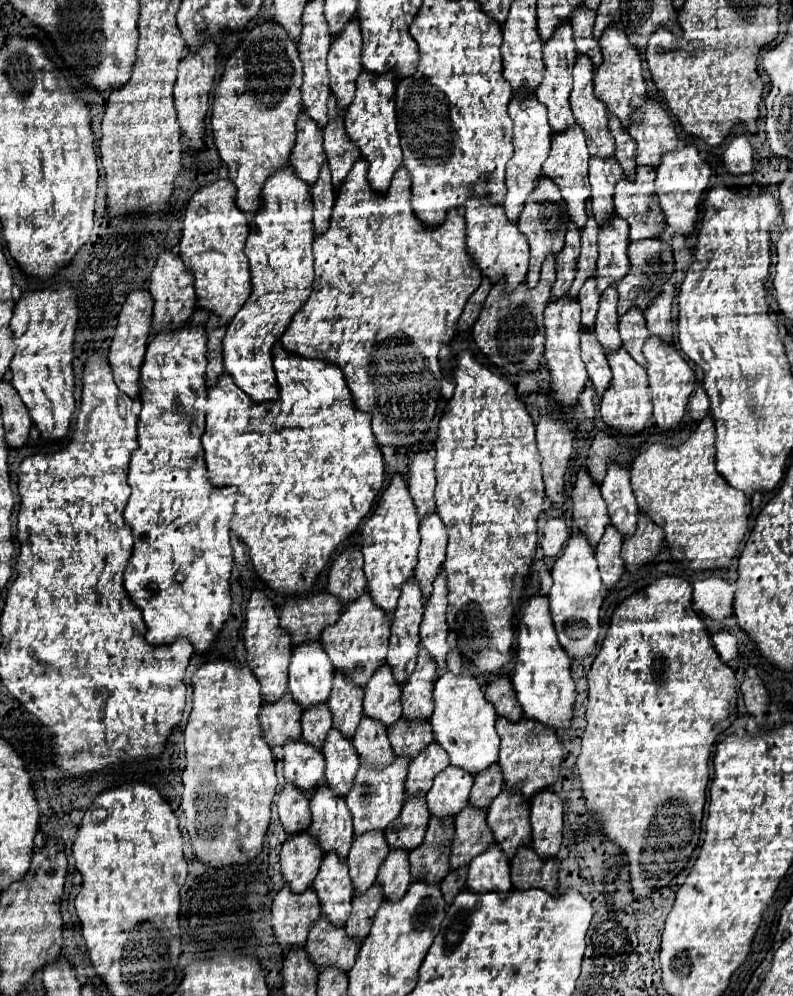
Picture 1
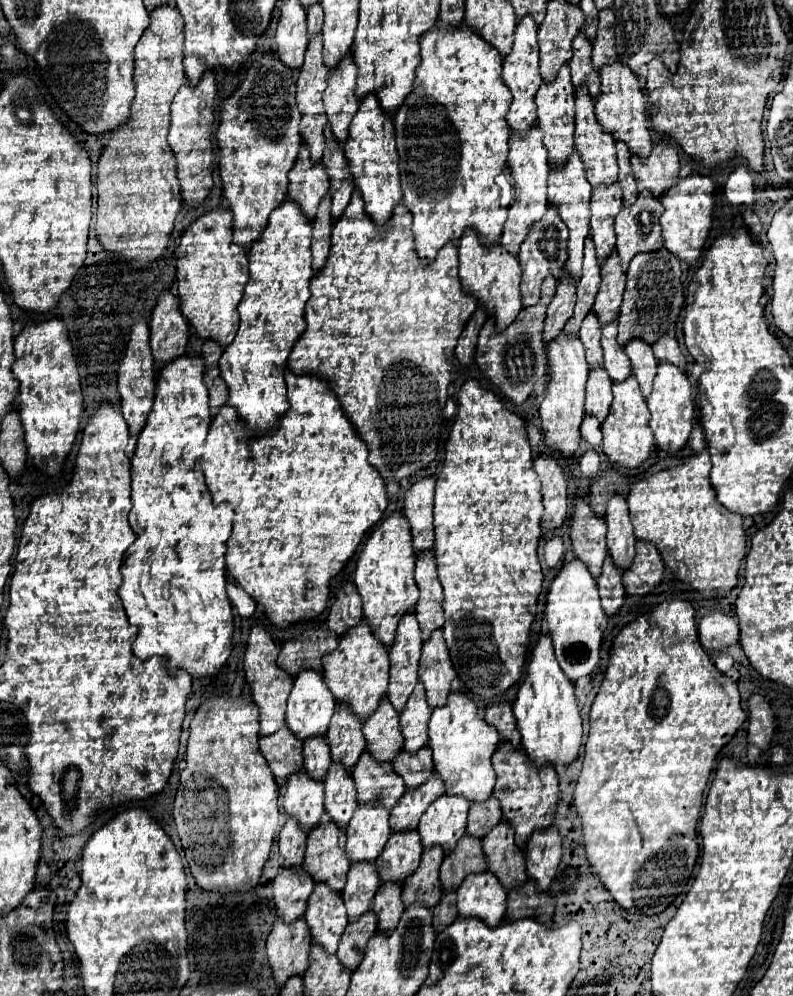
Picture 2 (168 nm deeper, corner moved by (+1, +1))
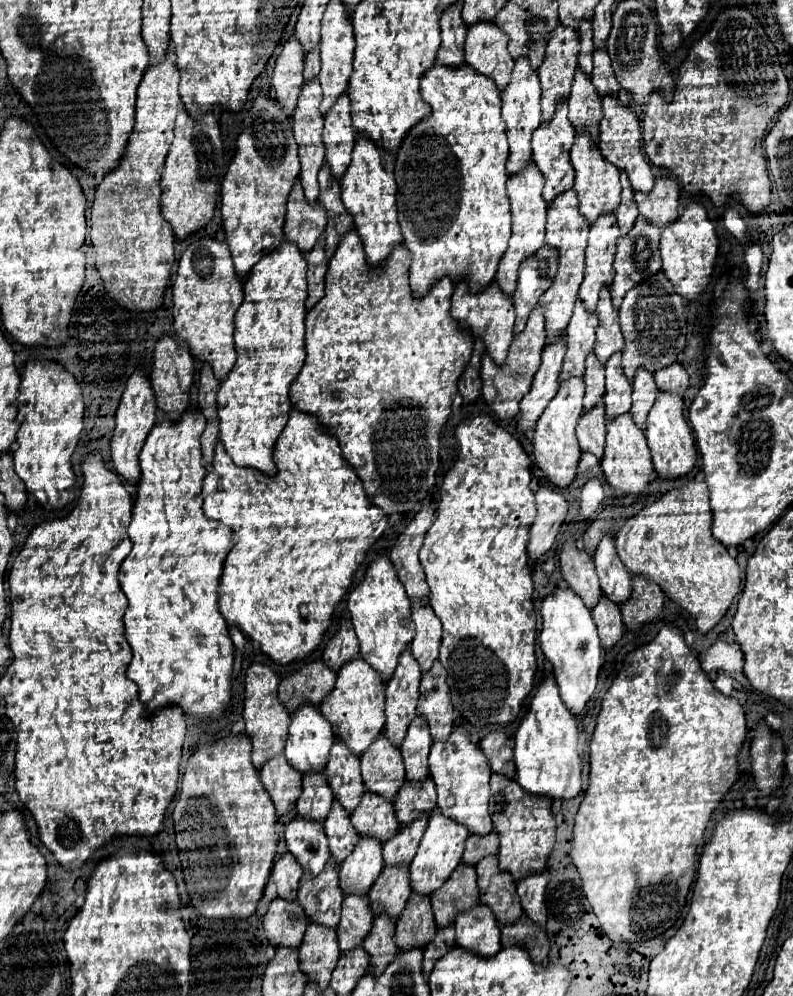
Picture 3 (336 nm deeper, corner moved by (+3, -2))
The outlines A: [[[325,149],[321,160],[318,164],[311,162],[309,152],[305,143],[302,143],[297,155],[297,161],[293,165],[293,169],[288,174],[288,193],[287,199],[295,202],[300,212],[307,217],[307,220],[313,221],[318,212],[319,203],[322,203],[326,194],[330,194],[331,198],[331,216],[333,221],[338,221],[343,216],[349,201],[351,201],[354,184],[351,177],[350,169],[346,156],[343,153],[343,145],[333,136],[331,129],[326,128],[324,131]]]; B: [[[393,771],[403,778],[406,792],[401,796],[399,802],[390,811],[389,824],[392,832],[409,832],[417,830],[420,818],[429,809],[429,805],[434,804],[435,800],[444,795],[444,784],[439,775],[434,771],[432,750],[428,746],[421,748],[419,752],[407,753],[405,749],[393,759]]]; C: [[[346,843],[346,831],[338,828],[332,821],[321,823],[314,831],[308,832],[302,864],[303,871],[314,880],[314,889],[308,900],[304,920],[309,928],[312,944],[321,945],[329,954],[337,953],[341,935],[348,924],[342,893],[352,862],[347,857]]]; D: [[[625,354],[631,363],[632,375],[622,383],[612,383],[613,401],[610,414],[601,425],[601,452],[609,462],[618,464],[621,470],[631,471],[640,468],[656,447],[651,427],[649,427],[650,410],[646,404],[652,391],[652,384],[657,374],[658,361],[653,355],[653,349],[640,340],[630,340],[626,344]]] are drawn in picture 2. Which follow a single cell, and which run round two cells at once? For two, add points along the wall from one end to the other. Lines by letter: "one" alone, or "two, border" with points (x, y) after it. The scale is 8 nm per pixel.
A: two, border (320, 160), (329, 182), (329, 192)
B: two, border (434, 771), (424, 783), (413, 789), (406, 790)
C: two, border (314, 883), (324, 882), (333, 891), (341, 893)
D: two, border (632, 375), (638, 383), (640, 393), (645, 399)

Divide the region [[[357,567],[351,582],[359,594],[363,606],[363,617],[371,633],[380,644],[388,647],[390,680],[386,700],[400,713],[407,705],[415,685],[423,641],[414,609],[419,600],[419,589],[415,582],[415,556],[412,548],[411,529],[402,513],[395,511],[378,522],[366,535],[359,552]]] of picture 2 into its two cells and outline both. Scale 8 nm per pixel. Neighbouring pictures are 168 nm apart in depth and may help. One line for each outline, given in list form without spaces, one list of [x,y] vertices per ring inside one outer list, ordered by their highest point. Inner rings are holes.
[[[395,511],[378,522],[366,535],[357,556],[351,582],[361,598],[364,620],[377,641],[390,648],[395,643],[400,620],[406,614],[414,613],[420,596],[414,577],[418,557],[412,548],[411,529],[403,514]]]
[[[414,613],[403,616],[398,624],[395,643],[388,649],[390,680],[386,700],[391,701],[398,713],[405,708],[418,683],[424,642]]]

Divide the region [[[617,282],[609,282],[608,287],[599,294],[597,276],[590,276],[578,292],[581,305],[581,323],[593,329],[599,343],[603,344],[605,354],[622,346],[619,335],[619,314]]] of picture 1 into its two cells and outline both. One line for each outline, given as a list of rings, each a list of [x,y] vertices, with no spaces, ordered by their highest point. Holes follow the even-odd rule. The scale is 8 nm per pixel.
[[[590,276],[578,292],[578,302],[581,305],[581,323],[587,329],[593,329],[599,306],[597,276]]]
[[[609,282],[605,291],[600,294],[599,306],[593,330],[599,343],[603,344],[605,354],[622,346],[619,335],[619,314],[617,282]]]

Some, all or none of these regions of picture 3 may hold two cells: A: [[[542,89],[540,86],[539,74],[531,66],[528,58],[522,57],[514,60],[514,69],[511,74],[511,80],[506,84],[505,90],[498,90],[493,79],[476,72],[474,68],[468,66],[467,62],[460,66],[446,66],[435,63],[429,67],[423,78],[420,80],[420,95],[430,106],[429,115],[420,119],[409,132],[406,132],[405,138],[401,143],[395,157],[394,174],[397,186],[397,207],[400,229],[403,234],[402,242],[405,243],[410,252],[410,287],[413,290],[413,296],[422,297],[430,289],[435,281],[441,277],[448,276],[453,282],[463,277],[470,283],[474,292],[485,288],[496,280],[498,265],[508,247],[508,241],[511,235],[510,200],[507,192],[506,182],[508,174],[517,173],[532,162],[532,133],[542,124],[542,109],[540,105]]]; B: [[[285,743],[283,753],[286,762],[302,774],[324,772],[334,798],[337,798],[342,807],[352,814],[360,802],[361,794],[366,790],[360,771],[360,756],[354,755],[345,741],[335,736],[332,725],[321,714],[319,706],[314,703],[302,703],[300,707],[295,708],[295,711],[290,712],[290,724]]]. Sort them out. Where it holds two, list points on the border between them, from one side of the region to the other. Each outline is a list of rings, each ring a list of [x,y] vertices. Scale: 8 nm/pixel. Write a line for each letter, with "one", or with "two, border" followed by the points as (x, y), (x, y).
A: two, border (501, 90), (501, 117), (505, 124), (504, 134), (508, 145), (505, 167), (508, 173)
B: two, border (336, 736), (330, 746), (324, 771)

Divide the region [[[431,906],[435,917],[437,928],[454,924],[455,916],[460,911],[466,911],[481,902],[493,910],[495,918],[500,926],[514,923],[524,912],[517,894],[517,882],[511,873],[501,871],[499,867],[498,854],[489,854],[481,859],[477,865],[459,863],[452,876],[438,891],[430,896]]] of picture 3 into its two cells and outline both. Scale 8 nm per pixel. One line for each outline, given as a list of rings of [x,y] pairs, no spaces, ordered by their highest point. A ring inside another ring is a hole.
[[[489,854],[475,865],[480,889],[479,902],[493,910],[500,926],[514,923],[524,912],[511,873],[501,871],[498,854]]]
[[[459,863],[452,876],[430,896],[437,928],[454,924],[455,916],[475,906],[480,899],[477,873],[474,865]]]

